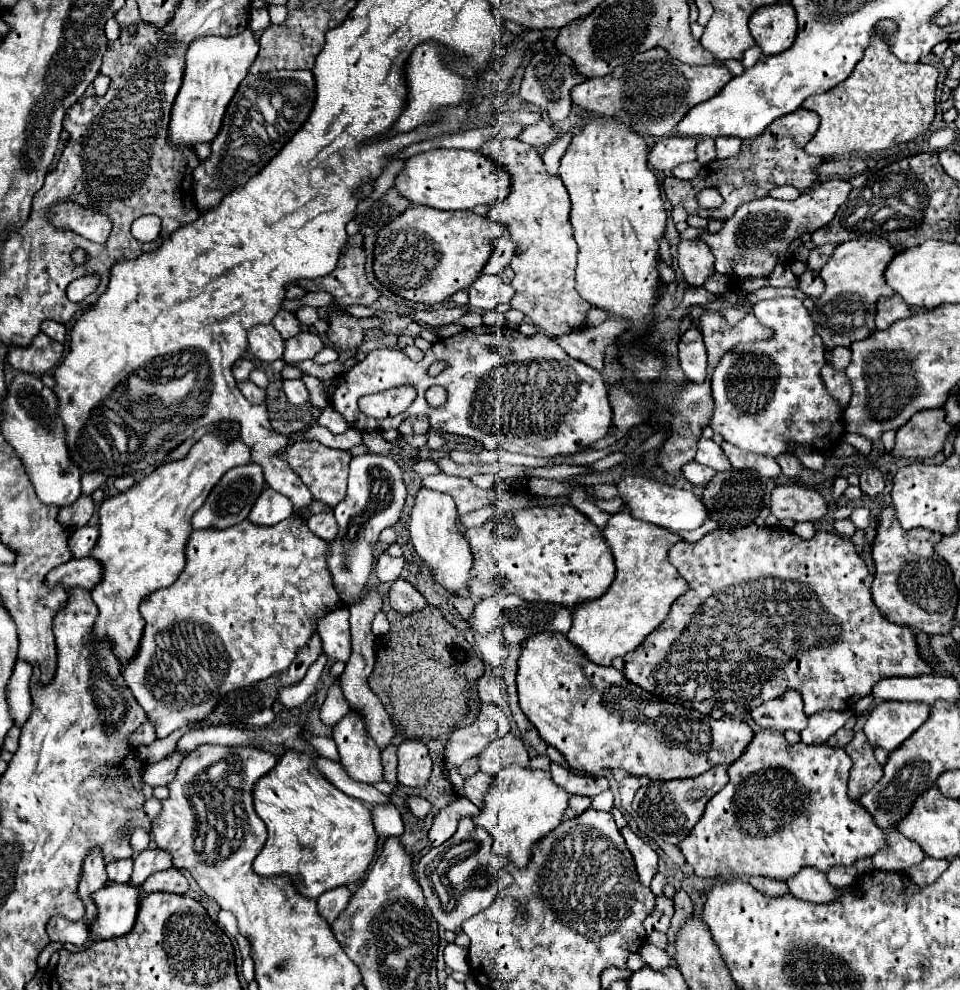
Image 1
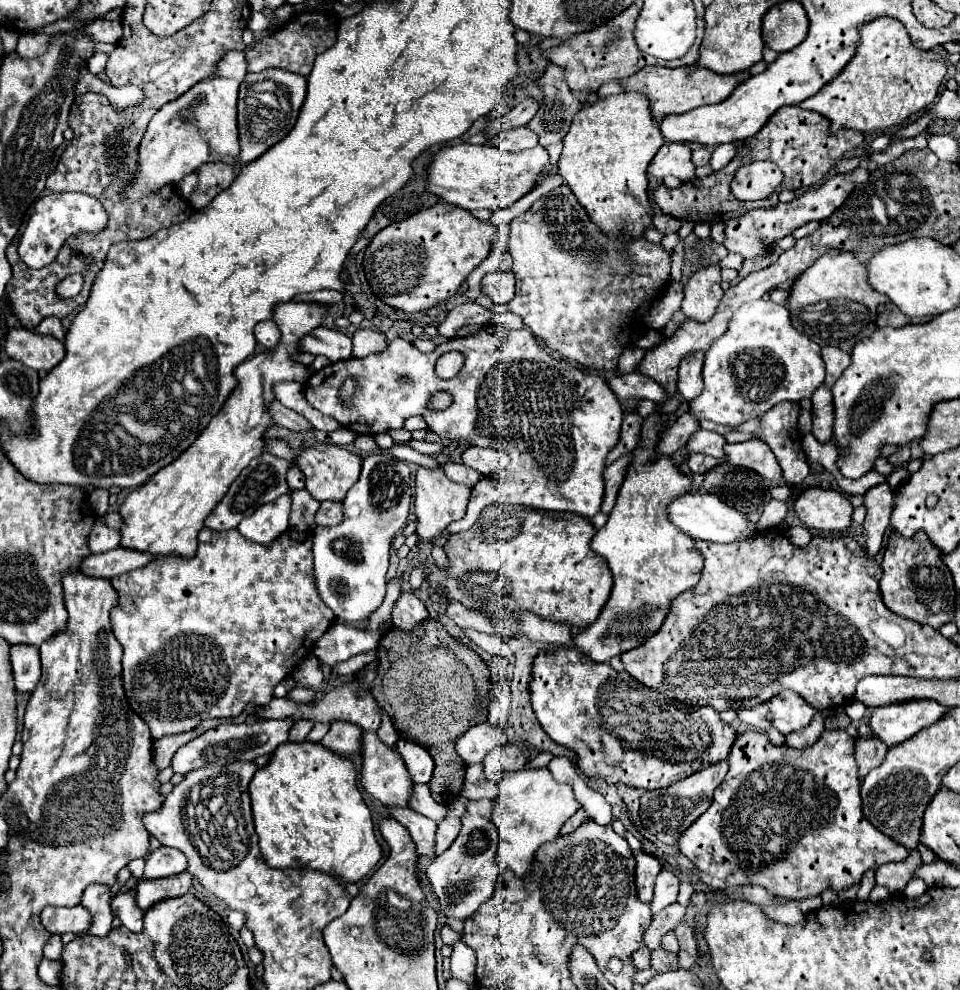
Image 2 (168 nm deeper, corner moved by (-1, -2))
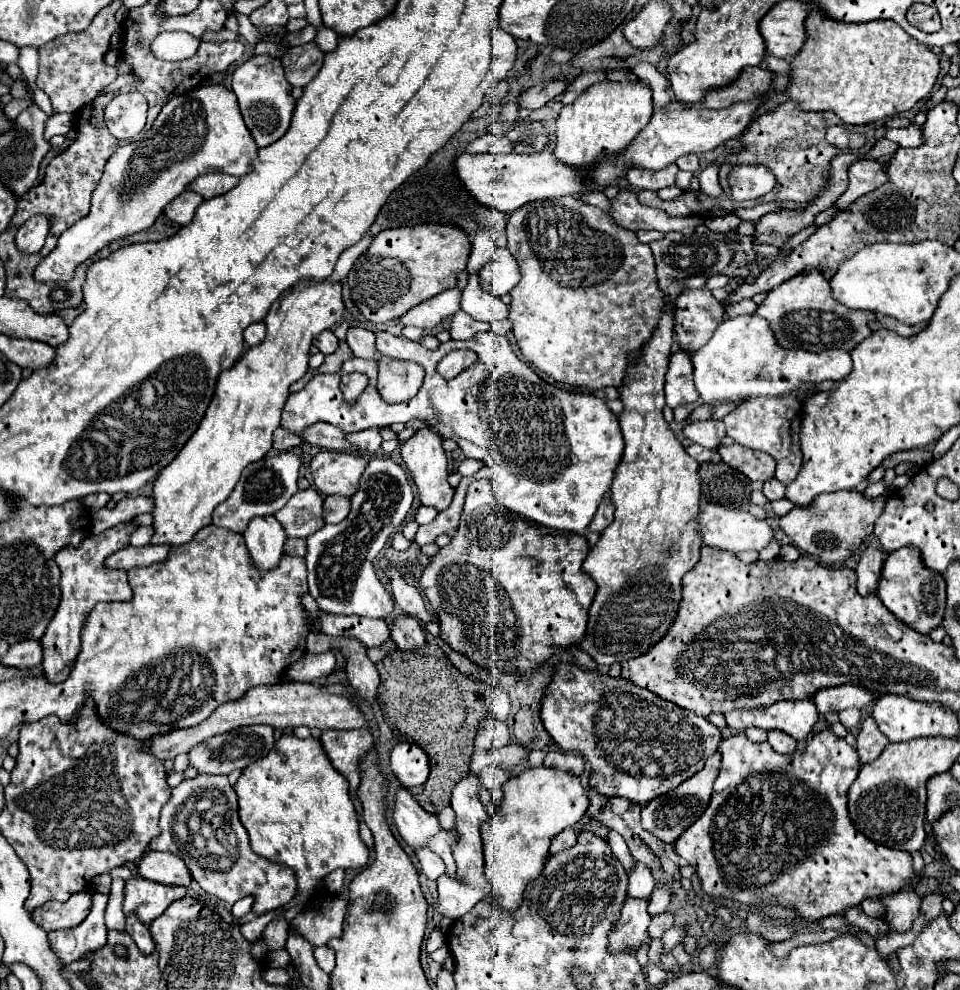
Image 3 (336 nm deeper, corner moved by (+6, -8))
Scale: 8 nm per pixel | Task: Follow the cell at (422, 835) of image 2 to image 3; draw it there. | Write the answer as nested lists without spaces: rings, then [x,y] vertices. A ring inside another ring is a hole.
[[[426,845],[420,847],[420,849],[416,849],[414,853],[416,853],[418,861],[420,861],[420,869],[422,869],[422,873],[424,873],[428,879],[436,881],[436,879],[444,873],[444,861],[442,861],[436,853],[432,853]]]

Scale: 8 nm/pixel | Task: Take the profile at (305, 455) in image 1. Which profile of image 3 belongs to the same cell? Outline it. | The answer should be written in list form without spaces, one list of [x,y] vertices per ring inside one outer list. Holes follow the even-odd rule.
[[[320,451],[310,461],[314,489],[324,497],[352,497],[356,493],[358,479],[364,473],[366,465],[368,461],[356,453]]]

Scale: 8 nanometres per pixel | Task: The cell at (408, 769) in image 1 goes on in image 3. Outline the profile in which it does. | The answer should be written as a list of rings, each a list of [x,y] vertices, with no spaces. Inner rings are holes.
[[[400,741],[390,751],[390,767],[404,787],[420,787],[430,773],[428,755],[414,743]]]

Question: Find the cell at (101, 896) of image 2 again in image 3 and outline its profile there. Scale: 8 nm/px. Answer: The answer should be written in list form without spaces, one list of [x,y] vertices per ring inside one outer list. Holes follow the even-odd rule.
[[[92,893],[92,907],[88,917],[72,929],[60,929],[48,933],[50,949],[58,957],[60,963],[70,965],[72,961],[80,959],[88,951],[96,951],[104,947],[106,941],[106,925],[104,925],[104,909],[108,903],[108,895]]]

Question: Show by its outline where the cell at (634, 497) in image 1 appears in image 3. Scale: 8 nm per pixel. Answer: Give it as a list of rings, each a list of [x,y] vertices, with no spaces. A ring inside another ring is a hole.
[[[708,503],[704,505],[704,509],[700,509],[696,523],[698,523],[698,533],[702,535],[704,545],[720,549],[720,551],[728,551],[728,553],[740,553],[746,549],[760,551],[774,537],[774,531],[768,527],[766,521],[752,517],[746,511],[732,511],[722,505],[714,505],[714,503]]]

